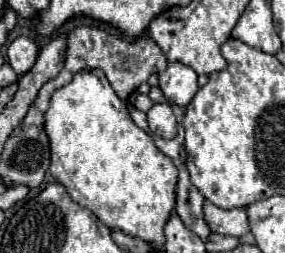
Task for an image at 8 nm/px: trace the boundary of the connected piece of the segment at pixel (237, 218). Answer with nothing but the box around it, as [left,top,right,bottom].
[204,202,250,236]

